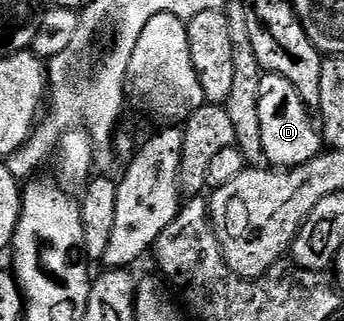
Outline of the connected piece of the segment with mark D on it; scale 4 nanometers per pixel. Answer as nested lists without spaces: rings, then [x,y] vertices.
[[[269,74],[263,75],[260,82],[260,138],[264,142],[266,164],[278,170],[295,168],[308,163],[320,155],[324,141],[319,125],[312,117],[311,109],[296,94],[296,86],[288,78]]]

